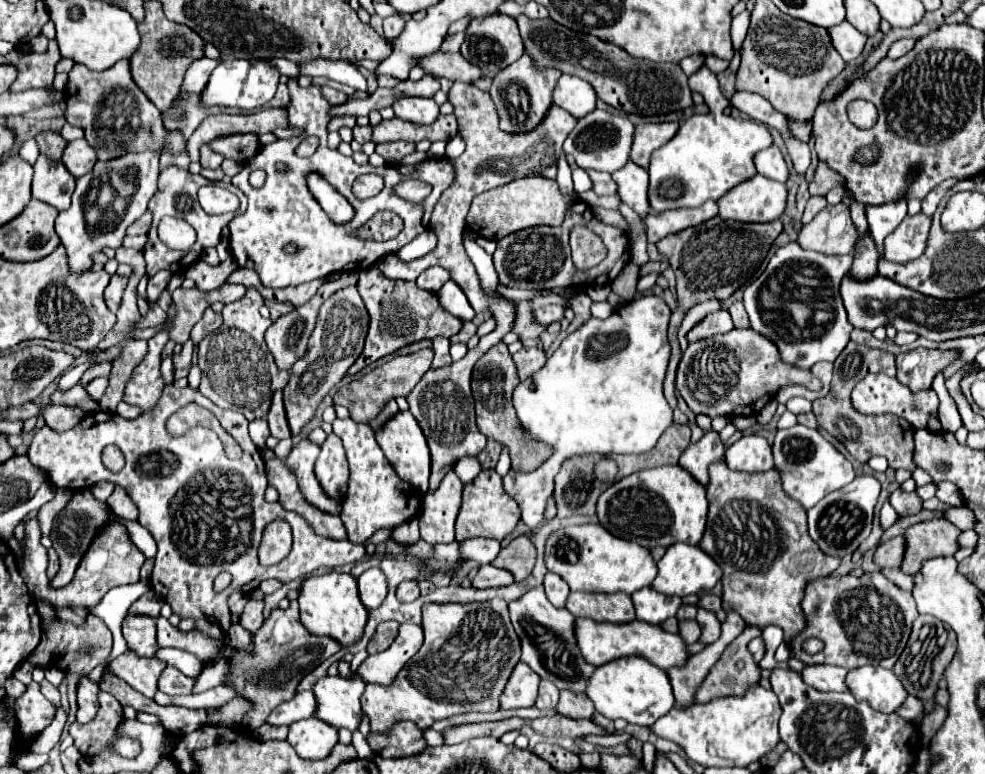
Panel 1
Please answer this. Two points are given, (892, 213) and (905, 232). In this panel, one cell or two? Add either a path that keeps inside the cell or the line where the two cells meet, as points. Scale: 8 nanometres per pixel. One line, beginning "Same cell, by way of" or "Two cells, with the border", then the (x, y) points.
Two cells, with the border (884, 258), (884, 241), (886, 237), (892, 231), (895, 231), (896, 227), (907, 216)

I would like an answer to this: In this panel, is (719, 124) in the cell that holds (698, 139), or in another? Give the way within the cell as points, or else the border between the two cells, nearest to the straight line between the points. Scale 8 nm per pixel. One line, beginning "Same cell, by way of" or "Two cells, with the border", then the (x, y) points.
Same cell, by way of (709, 130)

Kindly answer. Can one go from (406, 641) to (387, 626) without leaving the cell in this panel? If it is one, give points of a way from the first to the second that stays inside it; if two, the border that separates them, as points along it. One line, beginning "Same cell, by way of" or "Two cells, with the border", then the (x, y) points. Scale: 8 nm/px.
Two cells, with the border (369, 654), (387, 651), (396, 640), (399, 628), (402, 625)

